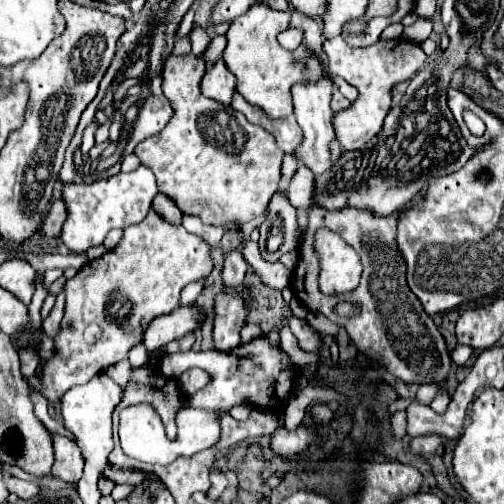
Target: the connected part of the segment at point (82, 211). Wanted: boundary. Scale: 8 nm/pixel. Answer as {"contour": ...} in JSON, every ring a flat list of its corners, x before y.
{"contour":[[143,164,129,174,119,172,111,178,97,180,91,184,83,184,83,182,81,184,75,184,75,182,63,184,61,198,67,208,67,218,65,218,61,234,59,234,61,244,65,244,75,254,83,254,91,246,101,246,109,230,127,228,131,224,141,222,147,216,147,212,151,210,151,200,155,198,157,192,159,190,155,184,155,176]]}

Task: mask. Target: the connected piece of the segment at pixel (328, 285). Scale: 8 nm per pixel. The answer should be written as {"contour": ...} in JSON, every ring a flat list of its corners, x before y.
{"contour":[[321,228,315,238,315,250,321,258,319,286,325,294,339,294,357,288,363,266,351,246,347,246,337,234]]}

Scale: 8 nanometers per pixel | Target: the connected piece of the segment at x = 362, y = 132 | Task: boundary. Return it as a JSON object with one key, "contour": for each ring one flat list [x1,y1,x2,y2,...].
{"contour":[[341,36,325,40,323,50,329,58,329,73,342,77,359,89,359,98,355,104,351,104,347,110,339,110,333,116,333,128,339,144,345,150,359,150,369,138,379,134,383,120,391,108,391,86,409,80,415,72,419,72,427,56,417,44,407,40,379,40,367,48,351,48]]}

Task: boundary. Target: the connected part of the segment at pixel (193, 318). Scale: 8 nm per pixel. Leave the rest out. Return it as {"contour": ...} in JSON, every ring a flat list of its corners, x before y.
{"contour":[[179,306,175,312,159,316,159,318,149,322,149,326,145,330,145,336,143,336,143,344,147,346,147,350,161,348,171,340,181,338,185,332,199,328,201,318,203,318,201,308]]}

